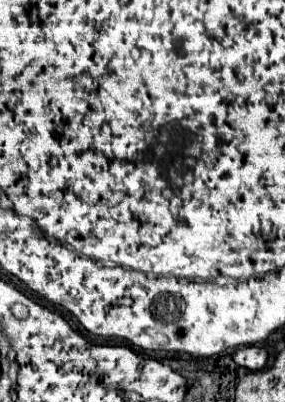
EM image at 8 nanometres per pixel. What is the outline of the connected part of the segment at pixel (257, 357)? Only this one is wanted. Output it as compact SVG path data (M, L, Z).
M243 347L239 349L235 355L233 355L233 361L241 367L247 367L251 371L257 371L257 369L263 369L265 363L267 363L269 355L265 349L259 349L259 347Z

